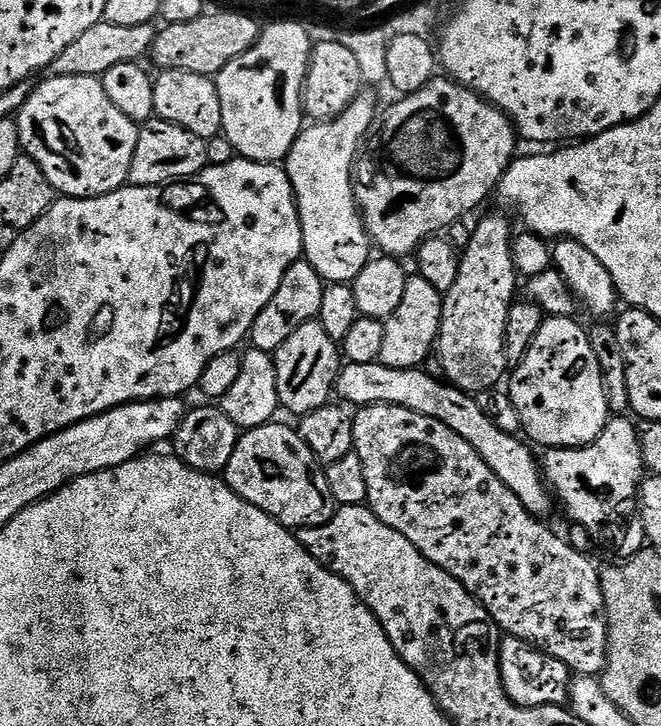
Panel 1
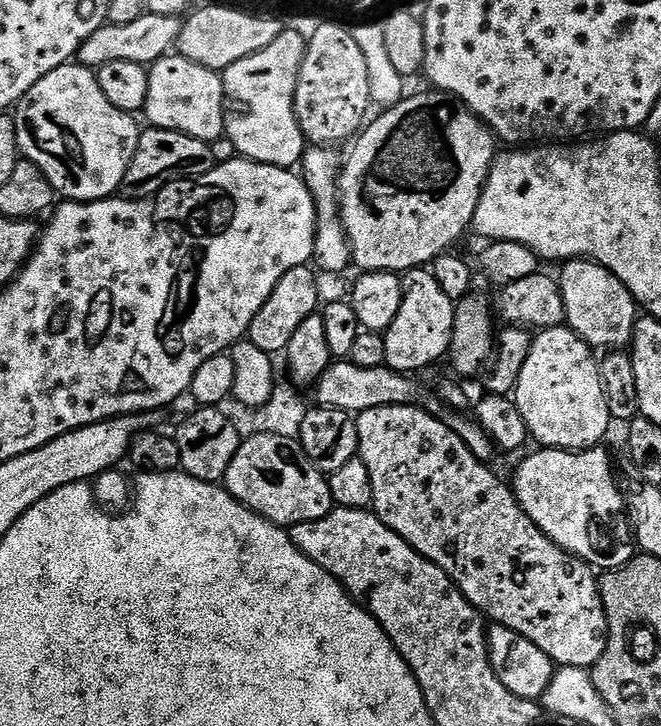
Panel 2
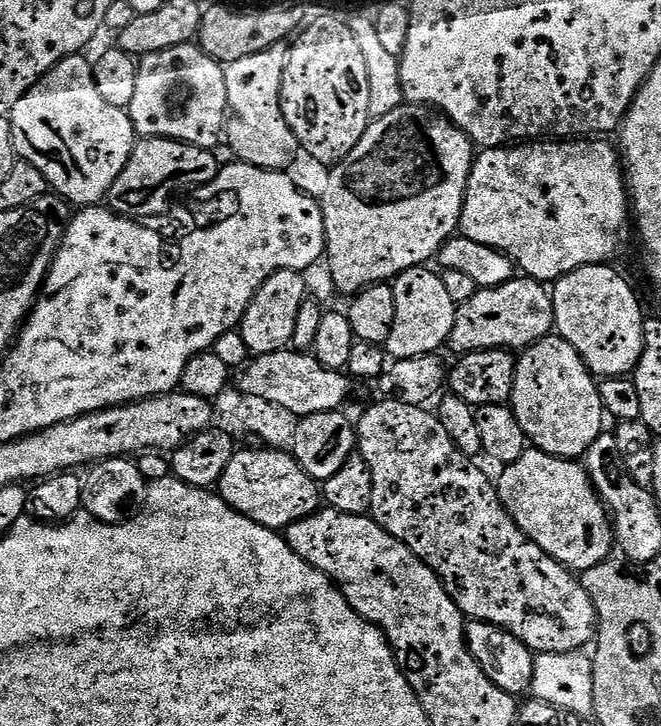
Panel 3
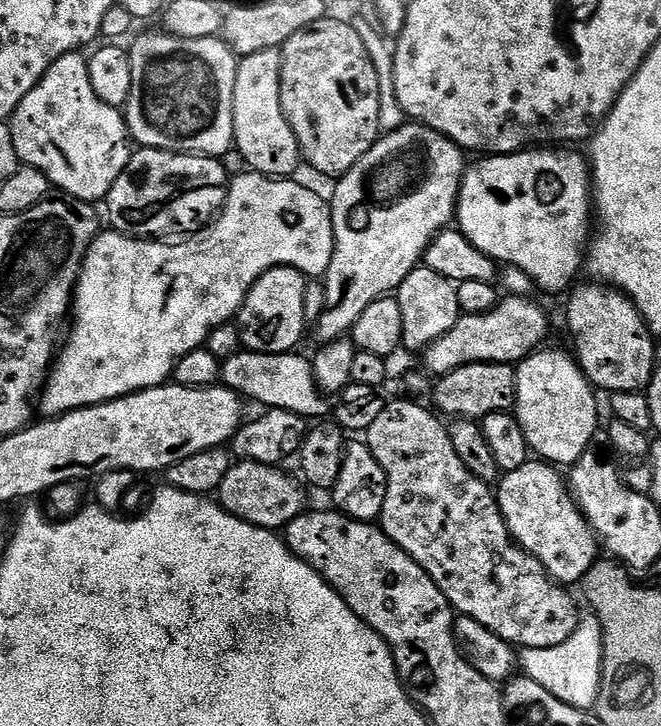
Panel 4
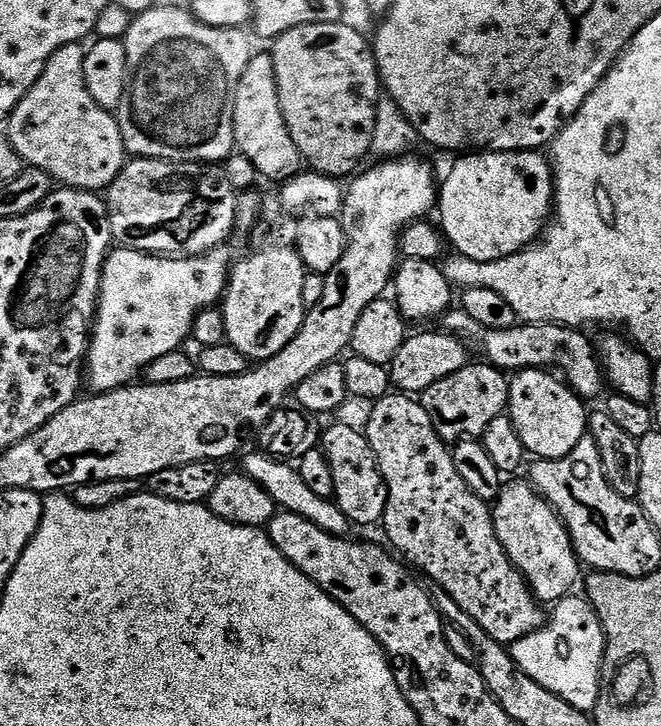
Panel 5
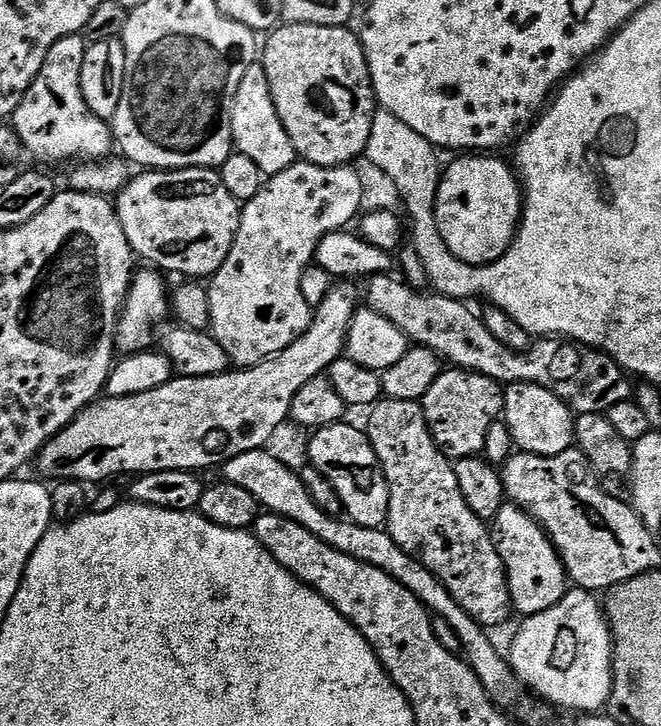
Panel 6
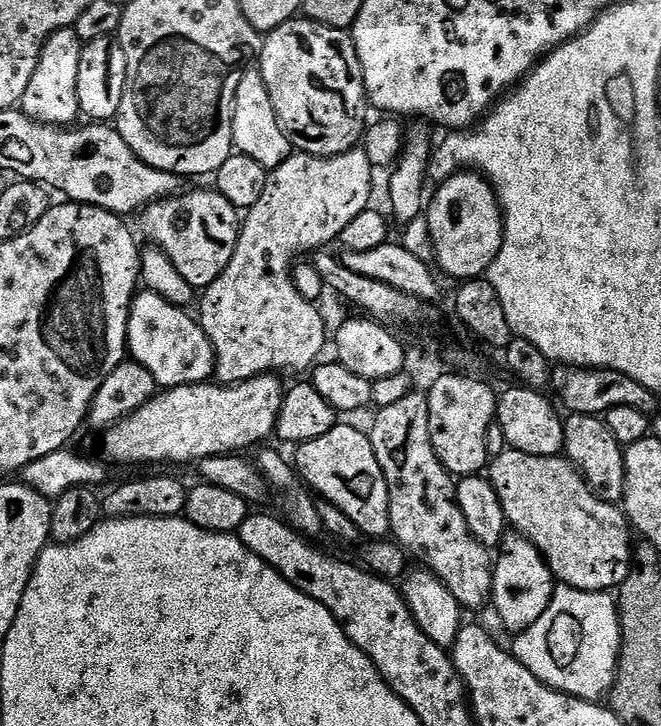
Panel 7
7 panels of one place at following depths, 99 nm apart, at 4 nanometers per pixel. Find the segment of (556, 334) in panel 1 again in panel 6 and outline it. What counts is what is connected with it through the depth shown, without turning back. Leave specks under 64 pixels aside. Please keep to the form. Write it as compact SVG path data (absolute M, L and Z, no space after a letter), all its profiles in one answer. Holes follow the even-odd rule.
M510 384L504 388L504 411L502 421L512 435L513 445L519 451L535 456L557 456L573 447L576 438L576 416L571 408L550 394L542 386L533 384Z

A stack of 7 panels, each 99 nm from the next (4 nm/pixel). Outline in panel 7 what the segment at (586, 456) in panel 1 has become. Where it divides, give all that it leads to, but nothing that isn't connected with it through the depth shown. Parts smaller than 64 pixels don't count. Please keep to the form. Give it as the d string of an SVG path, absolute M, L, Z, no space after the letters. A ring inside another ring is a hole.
M512 530L505 535L498 545L498 553L492 570L491 607L496 607L496 616L504 623L504 628L511 634L524 632L542 614L546 614L546 606L550 606L553 594L558 587L557 581L548 568L538 549L525 536Z

